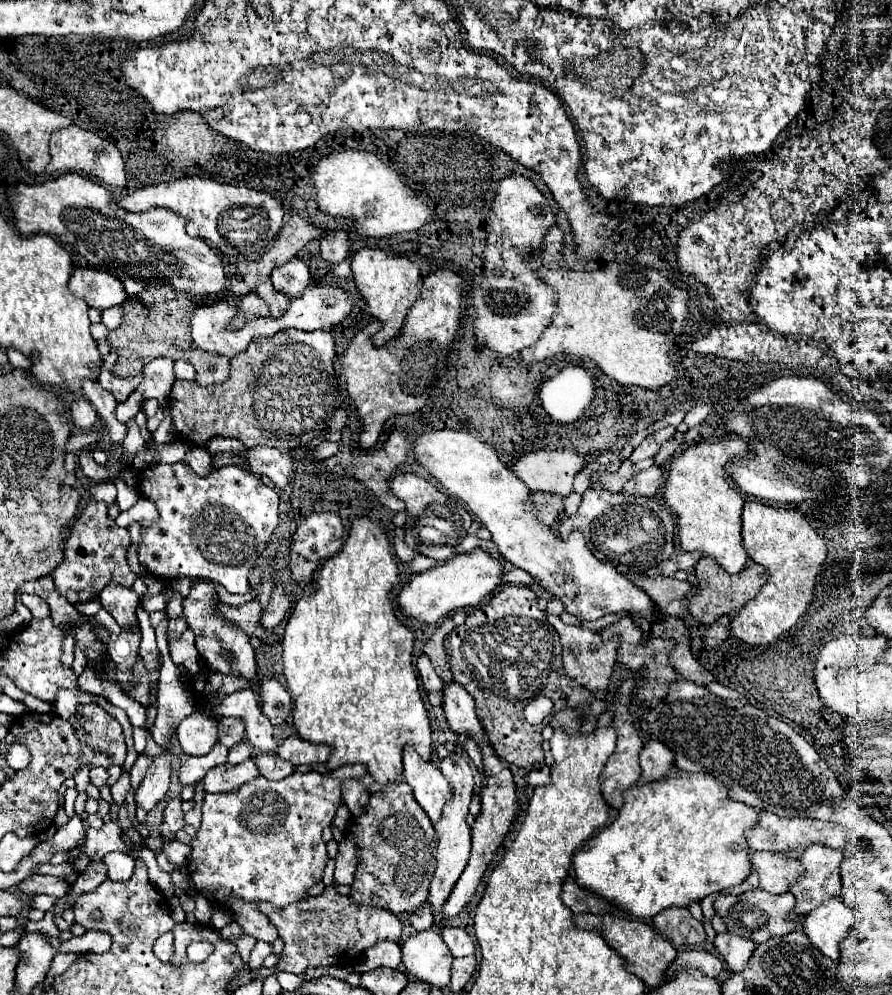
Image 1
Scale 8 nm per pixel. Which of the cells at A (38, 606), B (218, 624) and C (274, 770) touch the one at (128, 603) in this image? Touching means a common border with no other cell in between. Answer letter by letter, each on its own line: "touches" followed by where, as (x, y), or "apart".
A: apart
B: apart
C: apart

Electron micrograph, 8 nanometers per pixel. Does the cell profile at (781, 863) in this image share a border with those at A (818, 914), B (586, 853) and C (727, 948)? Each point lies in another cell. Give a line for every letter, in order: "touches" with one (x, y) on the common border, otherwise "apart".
A: apart
B: touches (749, 859)
C: apart

